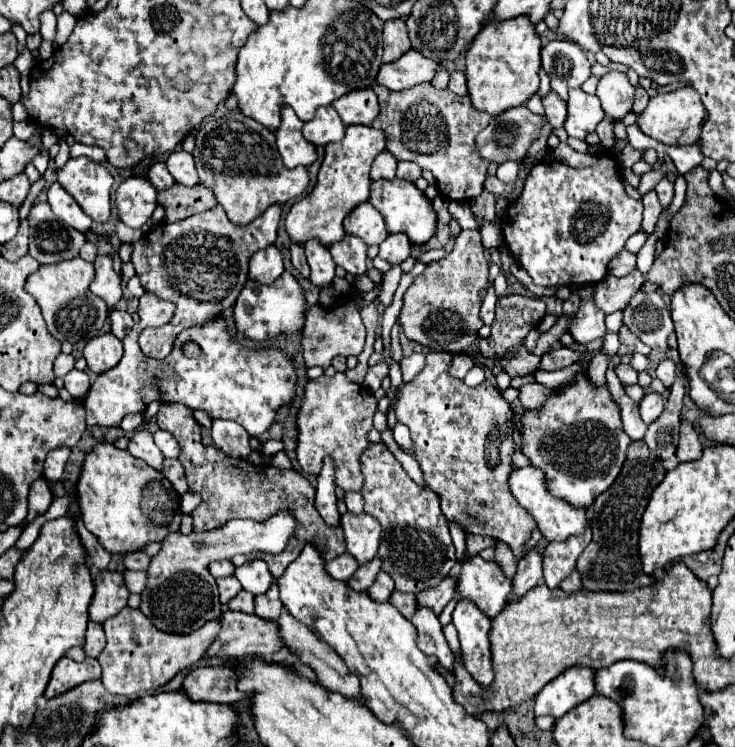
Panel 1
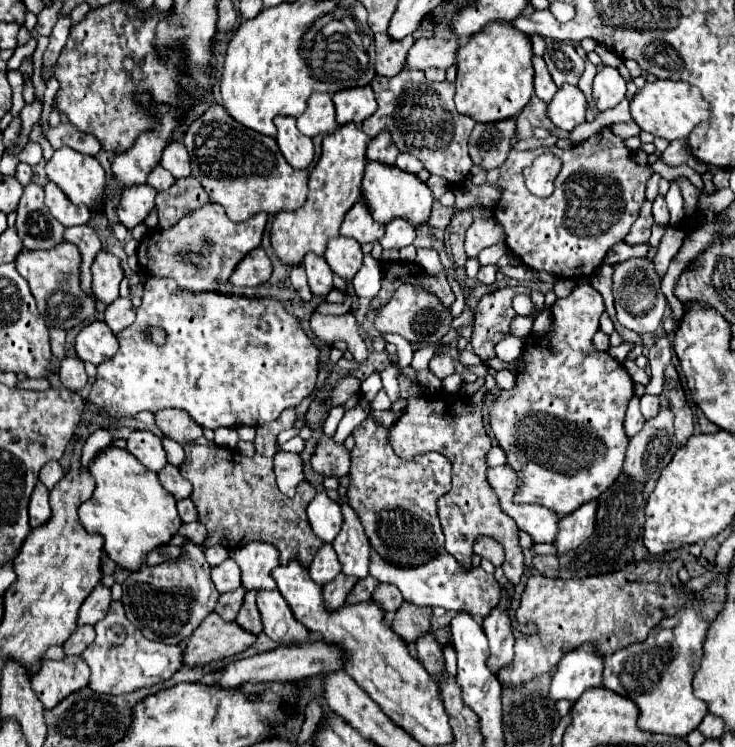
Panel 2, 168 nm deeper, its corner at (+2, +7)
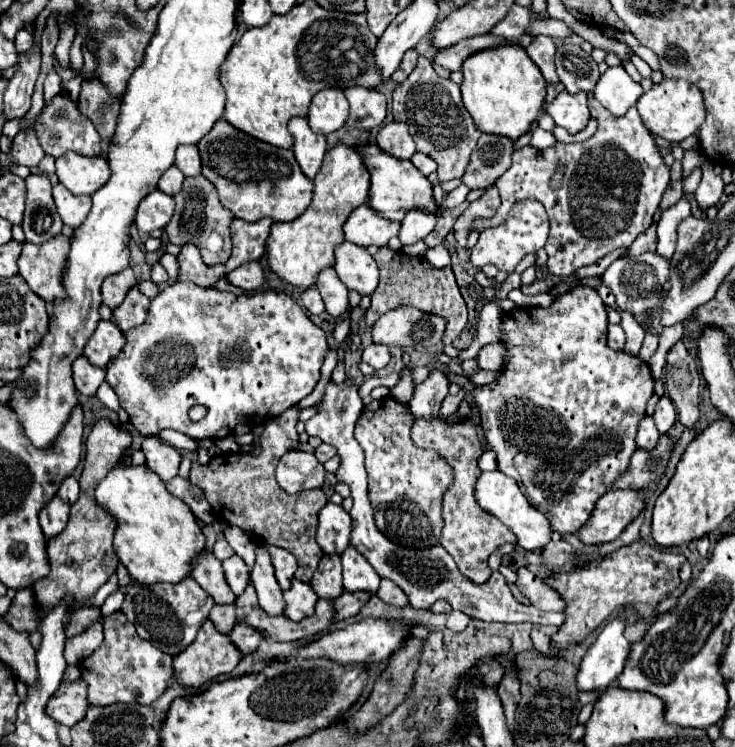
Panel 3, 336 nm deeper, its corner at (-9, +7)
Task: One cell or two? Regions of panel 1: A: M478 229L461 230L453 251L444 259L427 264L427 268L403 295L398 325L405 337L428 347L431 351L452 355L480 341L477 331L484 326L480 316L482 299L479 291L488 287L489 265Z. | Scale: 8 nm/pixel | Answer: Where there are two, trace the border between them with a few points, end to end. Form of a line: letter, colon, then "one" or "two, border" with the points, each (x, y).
A: one

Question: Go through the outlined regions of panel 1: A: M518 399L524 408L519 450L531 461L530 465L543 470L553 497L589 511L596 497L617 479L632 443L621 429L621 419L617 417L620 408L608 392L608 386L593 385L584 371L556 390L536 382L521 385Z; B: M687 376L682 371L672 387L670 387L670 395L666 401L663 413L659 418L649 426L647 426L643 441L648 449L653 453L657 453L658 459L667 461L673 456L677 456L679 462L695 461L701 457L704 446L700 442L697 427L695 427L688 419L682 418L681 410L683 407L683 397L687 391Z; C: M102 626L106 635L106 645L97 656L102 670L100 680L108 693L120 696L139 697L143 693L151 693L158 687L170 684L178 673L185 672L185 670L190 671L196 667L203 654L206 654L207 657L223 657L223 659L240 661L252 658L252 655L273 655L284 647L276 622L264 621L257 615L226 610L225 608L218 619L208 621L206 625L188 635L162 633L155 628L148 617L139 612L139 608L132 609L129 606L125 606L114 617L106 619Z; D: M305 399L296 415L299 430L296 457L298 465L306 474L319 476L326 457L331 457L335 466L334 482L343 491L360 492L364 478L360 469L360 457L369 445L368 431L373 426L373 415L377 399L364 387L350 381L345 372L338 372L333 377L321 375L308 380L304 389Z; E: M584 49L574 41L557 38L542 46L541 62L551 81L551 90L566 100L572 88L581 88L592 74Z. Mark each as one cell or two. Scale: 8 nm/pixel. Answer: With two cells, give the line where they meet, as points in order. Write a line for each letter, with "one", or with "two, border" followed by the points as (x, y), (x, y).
A: two, border (552, 390), (537, 410), (524, 409)
B: two, border (682, 418), (679, 422), (679, 439), (675, 450), (676, 454)
C: two, border (218, 619), (219, 630), (206, 648), (206, 653)
D: one
E: one

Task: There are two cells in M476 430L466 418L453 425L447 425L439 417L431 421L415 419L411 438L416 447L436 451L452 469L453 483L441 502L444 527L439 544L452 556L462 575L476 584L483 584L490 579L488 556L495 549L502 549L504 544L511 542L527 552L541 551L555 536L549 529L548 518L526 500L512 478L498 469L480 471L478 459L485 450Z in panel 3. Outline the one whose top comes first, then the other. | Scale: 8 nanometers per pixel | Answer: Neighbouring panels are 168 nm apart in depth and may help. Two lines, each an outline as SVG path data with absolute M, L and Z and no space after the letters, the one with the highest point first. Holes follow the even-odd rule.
M439 417L431 421L415 419L411 438L416 447L436 451L449 465L449 469L452 469L453 483L443 494L441 502L444 527L441 530L439 544L452 556L462 575L476 584L483 584L491 576L488 556L495 549L502 549L507 542L515 543L515 537L508 527L482 510L475 500L476 481L481 473L478 459L485 451L476 430L472 422L466 418L453 425L447 425Z
M498 469L481 471L476 481L474 497L482 510L493 518L497 518L497 521L502 522L512 531L515 543L527 552L541 551L541 548L547 546L550 539L555 537L552 530L549 529L548 518L536 511L536 508L526 500L517 483L506 474L501 474Z

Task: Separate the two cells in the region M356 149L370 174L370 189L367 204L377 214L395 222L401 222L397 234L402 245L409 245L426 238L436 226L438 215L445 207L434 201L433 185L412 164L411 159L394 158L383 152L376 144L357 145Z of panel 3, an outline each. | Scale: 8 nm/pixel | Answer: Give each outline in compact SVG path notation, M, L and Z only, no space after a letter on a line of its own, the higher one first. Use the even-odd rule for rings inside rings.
M372 143L357 145L356 149L370 174L367 204L377 214L387 218L387 220L401 222L409 210L421 208L431 211L434 209L433 185L412 164L411 159L394 158Z
M435 202L435 207L431 211L421 208L409 210L401 221L401 228L397 234L402 245L414 244L426 238L434 230L438 215L443 210L445 207L438 202Z

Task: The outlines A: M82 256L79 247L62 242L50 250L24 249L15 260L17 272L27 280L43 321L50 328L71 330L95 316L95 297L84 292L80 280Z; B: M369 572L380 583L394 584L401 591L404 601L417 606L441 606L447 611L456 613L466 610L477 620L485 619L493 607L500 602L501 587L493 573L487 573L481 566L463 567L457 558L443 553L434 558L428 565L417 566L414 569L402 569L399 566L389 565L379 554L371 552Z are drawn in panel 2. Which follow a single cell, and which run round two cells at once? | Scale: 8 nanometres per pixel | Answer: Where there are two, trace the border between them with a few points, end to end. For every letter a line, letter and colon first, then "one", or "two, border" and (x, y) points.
A: one
B: one

